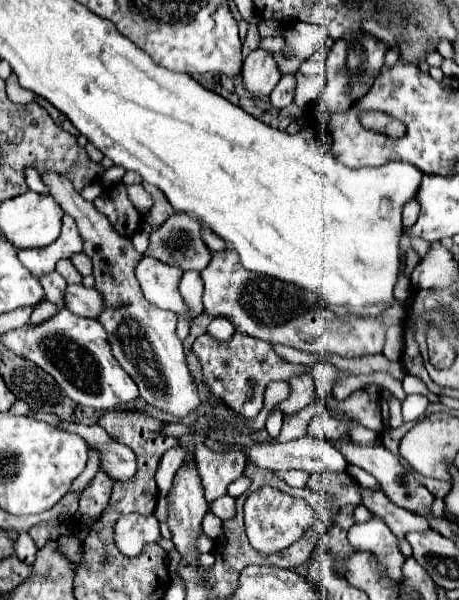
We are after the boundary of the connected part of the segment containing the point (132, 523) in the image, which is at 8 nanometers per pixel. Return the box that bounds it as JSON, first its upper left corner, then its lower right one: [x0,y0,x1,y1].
[115,515,161,555]

